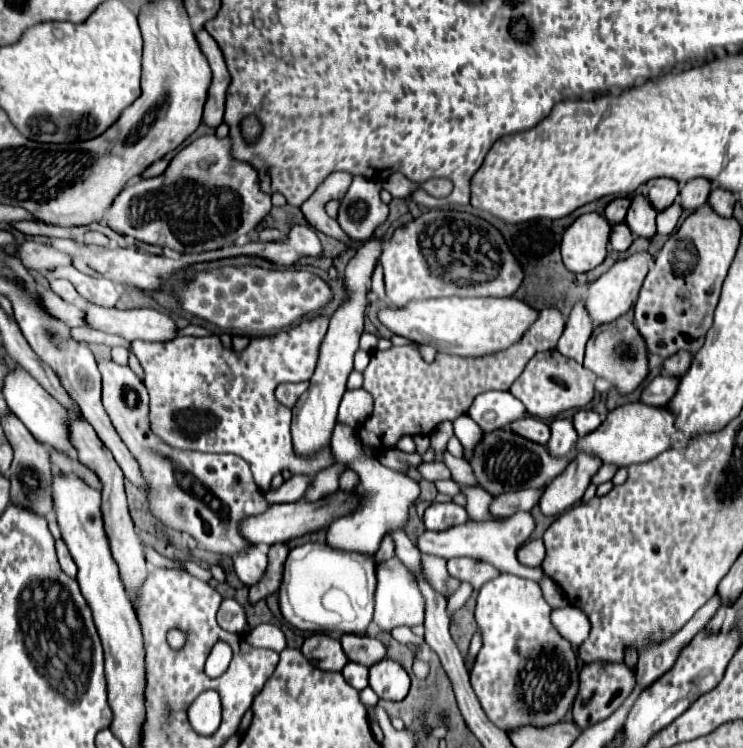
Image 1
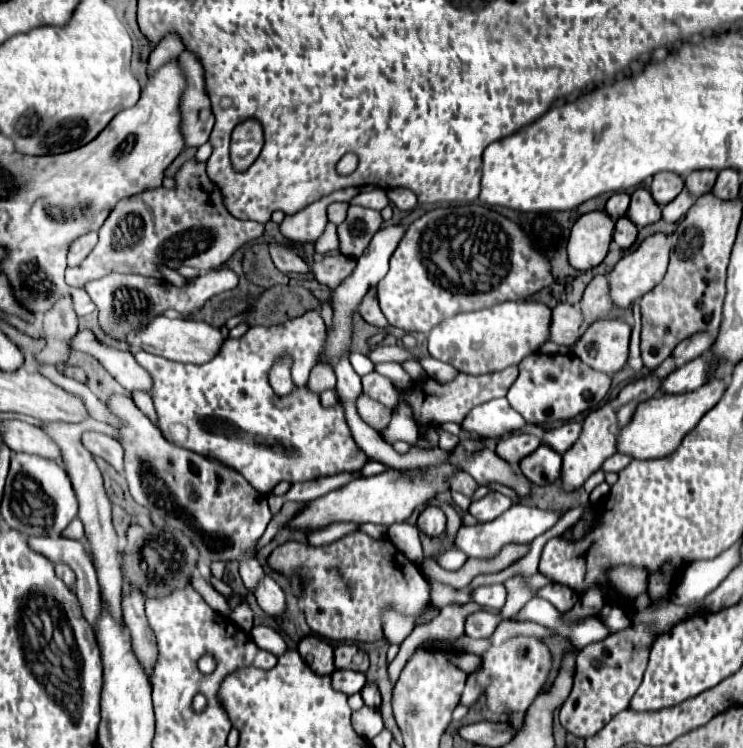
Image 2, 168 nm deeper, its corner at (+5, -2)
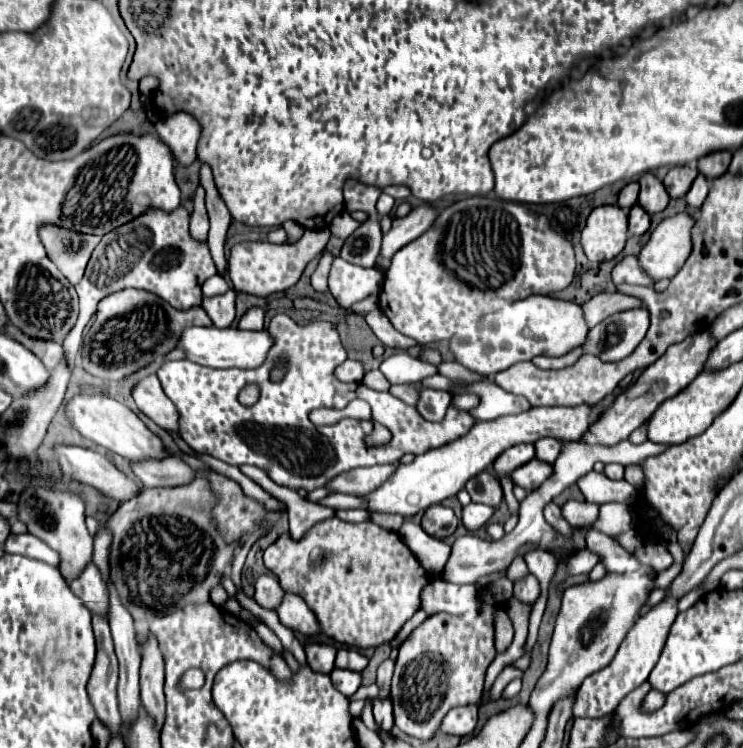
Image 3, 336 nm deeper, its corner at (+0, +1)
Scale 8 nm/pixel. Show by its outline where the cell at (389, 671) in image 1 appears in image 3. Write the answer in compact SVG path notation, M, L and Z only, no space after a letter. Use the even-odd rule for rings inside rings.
M373 699L373 715L375 715L375 723L381 731L391 731L393 727L393 709L391 709L391 701L389 699Z

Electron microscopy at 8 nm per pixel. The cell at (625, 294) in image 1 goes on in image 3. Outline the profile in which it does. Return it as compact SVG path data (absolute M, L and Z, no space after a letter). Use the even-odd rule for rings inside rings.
M677 213L663 219L651 239L639 253L639 265L655 279L671 279L683 267L691 255L691 229L695 217L689 213Z

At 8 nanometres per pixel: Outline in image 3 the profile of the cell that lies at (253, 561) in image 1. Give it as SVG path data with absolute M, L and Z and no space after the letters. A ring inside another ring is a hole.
M285 593L283 603L277 609L277 615L279 615L279 621L291 631L299 631L307 637L321 633L321 625L315 613L307 607L307 603L299 595Z

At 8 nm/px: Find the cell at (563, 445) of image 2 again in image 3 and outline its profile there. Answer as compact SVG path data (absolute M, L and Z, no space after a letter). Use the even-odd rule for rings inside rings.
M553 437L539 439L535 443L535 459L553 465L555 463L555 457L559 455L559 449L561 449L561 443L557 439L553 439Z

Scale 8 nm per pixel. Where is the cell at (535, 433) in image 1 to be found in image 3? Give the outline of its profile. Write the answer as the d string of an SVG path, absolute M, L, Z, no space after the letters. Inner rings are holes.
M529 443L515 445L515 447L509 447L507 451L503 451L503 453L495 459L493 469L495 469L497 475L505 475L505 473L515 471L519 465L525 465L525 463L531 461L533 457L535 457L533 445L529 445Z

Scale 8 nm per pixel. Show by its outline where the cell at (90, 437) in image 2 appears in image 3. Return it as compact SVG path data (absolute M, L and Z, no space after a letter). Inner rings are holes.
M167 457L161 461L139 461L129 465L143 487L179 487L191 483L195 477L195 469L191 469L179 457Z

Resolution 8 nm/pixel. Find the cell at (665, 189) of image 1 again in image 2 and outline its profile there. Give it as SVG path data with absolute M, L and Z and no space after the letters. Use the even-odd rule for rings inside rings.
M658 172L658 176L652 178L650 194L660 206L666 206L668 202L672 202L682 192L682 188L684 188L682 178L678 178L672 172Z

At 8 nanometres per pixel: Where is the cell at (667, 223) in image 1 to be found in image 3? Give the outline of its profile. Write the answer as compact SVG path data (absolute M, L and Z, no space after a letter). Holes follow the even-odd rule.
M699 173L697 179L693 181L689 193L685 195L685 199L687 199L689 205L693 205L693 207L701 207L703 201L705 201L705 197L707 197L707 193L709 193L709 181L707 181L705 175Z

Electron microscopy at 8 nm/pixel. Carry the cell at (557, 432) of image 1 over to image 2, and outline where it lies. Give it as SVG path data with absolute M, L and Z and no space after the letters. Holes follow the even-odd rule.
M542 444L538 450L534 450L530 456L522 458L522 472L526 472L526 478L534 484L550 484L560 476L562 456L552 450L548 444Z

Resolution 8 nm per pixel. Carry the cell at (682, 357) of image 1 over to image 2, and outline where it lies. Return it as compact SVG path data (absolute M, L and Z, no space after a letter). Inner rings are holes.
M698 334L698 336L690 336L686 340L682 340L674 352L672 352L672 358L676 360L676 364L686 364L698 356L702 356L706 352L706 348L710 348L710 344L714 342L714 336L712 334Z

